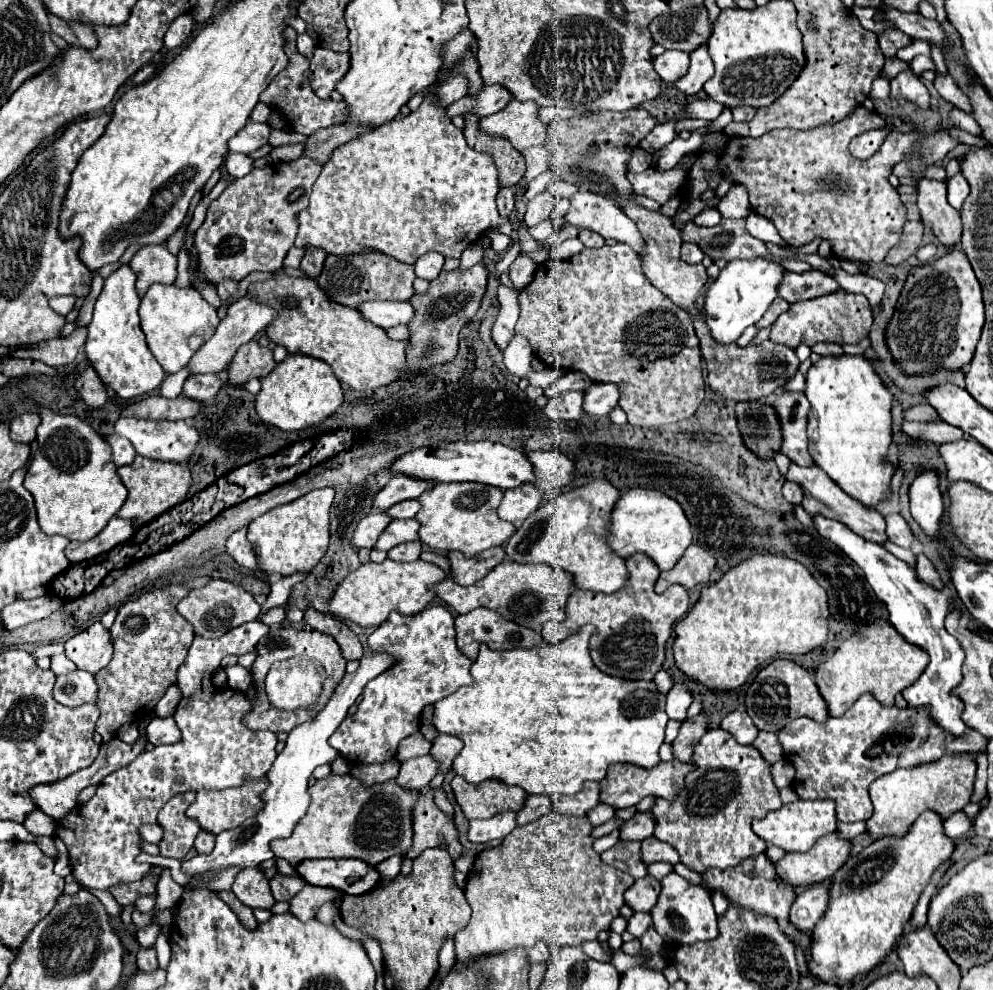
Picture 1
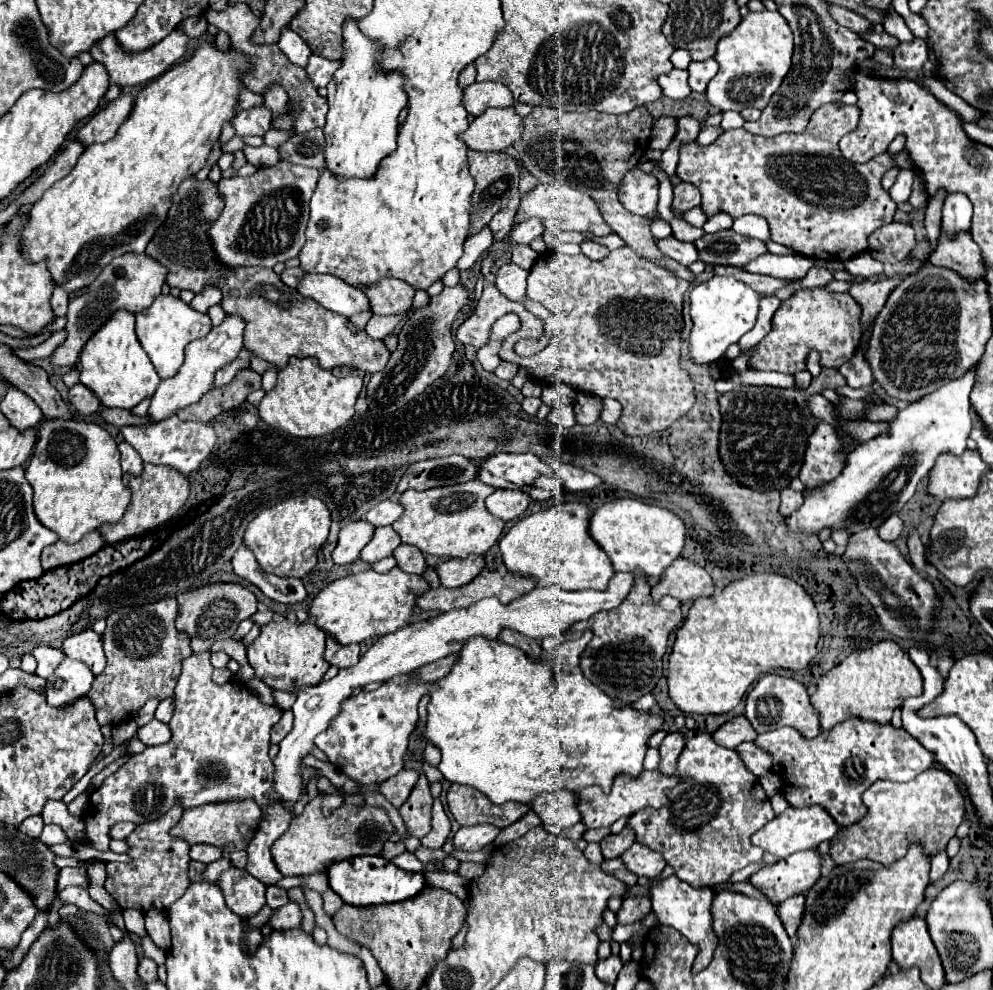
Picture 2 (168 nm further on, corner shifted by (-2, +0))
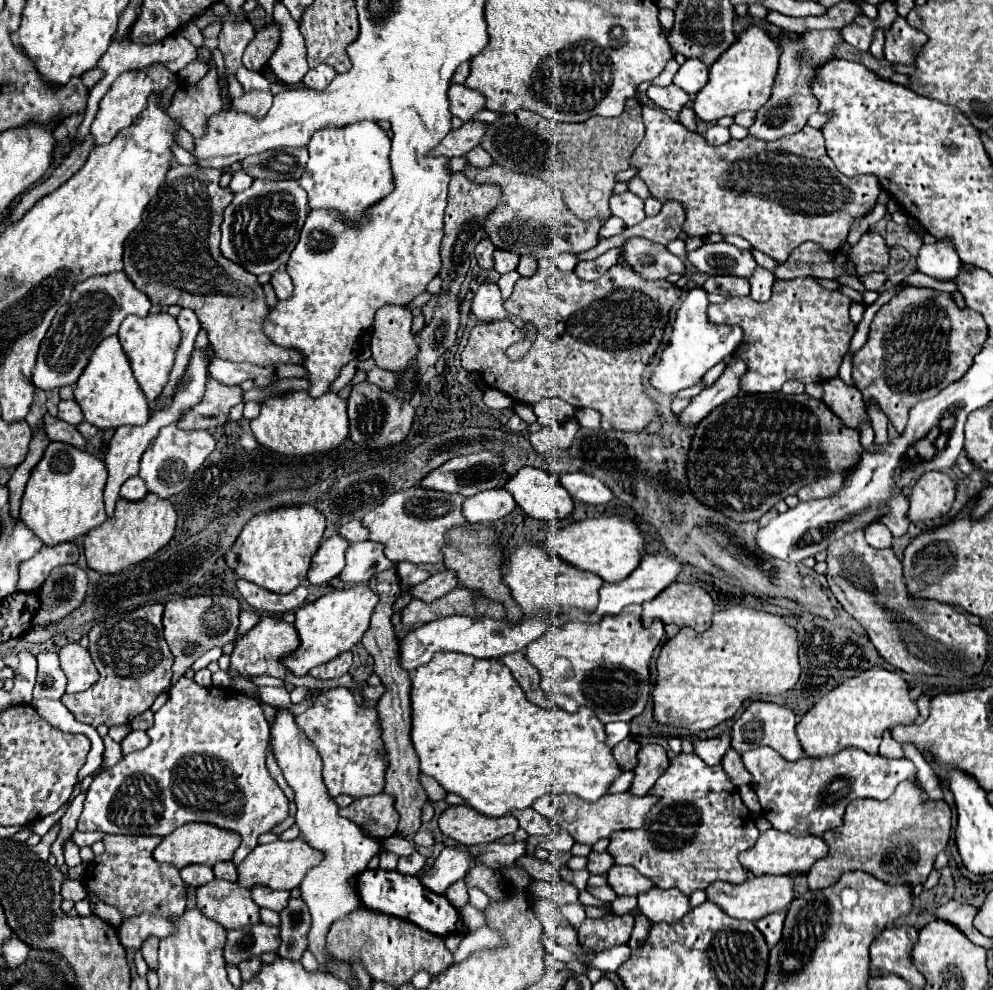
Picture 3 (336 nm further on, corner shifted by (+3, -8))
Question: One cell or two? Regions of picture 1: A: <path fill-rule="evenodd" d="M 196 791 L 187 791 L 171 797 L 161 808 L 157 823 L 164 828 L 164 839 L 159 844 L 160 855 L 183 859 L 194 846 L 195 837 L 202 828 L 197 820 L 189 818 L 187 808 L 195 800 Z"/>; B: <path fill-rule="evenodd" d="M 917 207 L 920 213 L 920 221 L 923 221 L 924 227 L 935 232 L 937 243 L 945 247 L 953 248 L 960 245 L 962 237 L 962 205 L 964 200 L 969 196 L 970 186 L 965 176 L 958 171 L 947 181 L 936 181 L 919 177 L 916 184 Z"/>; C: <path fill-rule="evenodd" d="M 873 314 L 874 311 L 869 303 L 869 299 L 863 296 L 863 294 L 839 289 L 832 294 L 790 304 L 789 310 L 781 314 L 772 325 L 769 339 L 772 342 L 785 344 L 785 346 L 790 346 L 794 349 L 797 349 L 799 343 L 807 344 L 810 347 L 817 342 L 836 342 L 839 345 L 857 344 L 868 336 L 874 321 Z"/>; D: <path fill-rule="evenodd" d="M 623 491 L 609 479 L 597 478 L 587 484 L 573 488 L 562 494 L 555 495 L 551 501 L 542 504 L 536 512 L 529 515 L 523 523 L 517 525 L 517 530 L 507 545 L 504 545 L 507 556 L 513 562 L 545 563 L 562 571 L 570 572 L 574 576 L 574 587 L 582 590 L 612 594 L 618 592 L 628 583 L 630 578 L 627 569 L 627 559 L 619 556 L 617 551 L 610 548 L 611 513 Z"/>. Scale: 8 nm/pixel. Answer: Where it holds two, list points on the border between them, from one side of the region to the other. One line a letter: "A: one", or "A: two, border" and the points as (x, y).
A: one
B: two, border (946, 181), (947, 200), (960, 212)
C: one
D: one

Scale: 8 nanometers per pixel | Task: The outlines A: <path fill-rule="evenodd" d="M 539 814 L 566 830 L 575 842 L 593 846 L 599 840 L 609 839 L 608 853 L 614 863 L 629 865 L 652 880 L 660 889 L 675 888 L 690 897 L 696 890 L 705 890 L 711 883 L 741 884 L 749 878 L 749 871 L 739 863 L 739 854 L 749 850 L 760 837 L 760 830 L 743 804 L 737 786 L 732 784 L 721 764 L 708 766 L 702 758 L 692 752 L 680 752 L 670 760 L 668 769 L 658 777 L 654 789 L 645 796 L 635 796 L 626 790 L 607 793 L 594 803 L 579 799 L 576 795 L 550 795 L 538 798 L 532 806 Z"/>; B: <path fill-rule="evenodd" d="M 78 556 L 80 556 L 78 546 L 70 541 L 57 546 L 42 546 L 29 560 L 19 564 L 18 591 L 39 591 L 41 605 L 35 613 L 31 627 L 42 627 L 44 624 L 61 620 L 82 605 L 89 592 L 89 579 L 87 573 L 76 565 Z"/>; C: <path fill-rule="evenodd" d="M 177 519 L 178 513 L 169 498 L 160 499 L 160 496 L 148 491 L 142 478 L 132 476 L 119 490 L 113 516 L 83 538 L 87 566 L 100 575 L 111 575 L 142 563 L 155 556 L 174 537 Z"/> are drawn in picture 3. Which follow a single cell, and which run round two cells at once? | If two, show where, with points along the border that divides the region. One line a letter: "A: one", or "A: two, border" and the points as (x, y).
A: two, border (649, 793), (658, 798), (645, 816), (642, 826), (616, 830), (609, 838)
B: two, border (75, 565), (58, 565), (46, 577), (39, 590)
C: two, border (148, 491), (137, 500), (119, 497)

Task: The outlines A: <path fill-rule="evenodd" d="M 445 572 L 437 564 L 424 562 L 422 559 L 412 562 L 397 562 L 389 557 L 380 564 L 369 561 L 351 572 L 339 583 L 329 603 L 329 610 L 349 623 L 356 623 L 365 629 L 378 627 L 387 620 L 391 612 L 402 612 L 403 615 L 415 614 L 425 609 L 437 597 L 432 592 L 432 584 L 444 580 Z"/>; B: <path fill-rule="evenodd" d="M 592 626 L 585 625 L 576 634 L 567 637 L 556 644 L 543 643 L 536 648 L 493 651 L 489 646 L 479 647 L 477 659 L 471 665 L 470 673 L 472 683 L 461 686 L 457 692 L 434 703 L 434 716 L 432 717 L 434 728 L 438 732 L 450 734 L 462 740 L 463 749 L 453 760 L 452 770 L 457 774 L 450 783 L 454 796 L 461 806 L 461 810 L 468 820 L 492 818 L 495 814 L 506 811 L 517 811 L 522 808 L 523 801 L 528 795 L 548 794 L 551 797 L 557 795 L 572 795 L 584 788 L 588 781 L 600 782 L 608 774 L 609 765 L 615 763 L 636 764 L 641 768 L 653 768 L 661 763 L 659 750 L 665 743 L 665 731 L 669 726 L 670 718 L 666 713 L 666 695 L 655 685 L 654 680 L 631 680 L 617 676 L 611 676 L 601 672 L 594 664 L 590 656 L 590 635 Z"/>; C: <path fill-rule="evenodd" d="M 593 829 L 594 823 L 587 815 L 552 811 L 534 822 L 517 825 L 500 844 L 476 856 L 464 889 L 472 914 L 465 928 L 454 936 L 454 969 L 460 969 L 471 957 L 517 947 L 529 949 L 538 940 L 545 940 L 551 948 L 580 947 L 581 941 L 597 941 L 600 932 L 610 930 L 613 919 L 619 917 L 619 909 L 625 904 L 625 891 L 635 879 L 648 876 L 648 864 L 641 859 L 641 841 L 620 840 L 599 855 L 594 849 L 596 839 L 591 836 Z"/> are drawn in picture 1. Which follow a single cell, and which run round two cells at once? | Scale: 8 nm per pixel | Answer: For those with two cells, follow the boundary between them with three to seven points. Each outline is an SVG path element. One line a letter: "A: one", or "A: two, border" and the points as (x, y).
A: one
B: two, border (457, 775), (473, 783), (489, 778), (500, 779), (509, 785), (518, 785), (527, 795)
C: two, border (600, 855), (608, 865), (613, 865), (622, 871), (626, 871), (636, 878)

